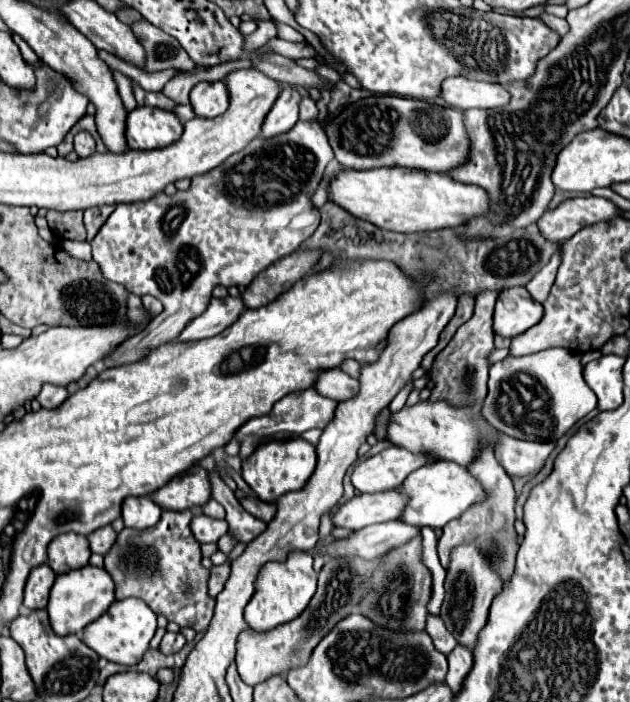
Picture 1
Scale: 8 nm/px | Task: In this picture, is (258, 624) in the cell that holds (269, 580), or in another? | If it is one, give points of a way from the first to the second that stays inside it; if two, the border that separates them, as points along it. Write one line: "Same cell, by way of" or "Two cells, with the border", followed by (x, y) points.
Same cell, by way of (265, 624)

